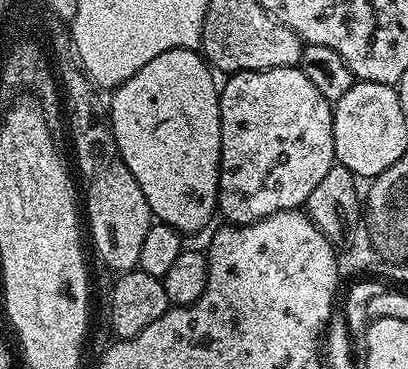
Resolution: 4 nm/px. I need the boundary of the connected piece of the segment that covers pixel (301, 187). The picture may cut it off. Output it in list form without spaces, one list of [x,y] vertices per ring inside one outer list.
[[[296,65],[293,67],[278,67],[268,71],[236,71],[230,76],[227,84],[222,84],[219,92],[219,124],[221,125],[221,149],[219,150],[219,197],[217,200],[217,211],[220,216],[224,215],[226,222],[231,225],[240,223],[252,223],[261,221],[273,213],[282,211],[293,211],[302,208],[307,202],[309,193],[313,193],[325,173],[336,166],[335,150],[333,149],[333,103],[332,100],[321,97],[321,93],[301,73]]]

